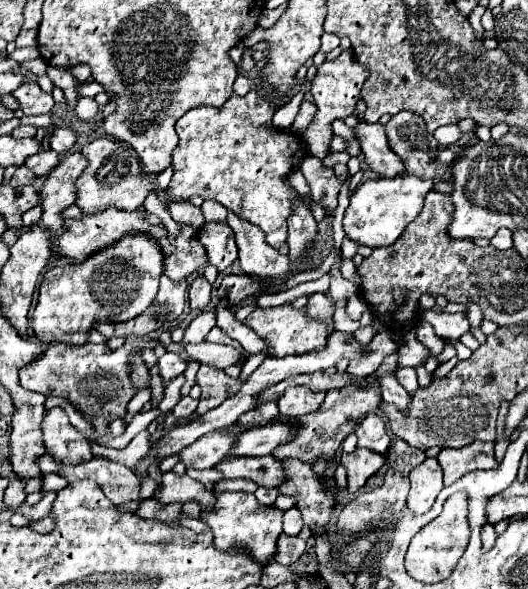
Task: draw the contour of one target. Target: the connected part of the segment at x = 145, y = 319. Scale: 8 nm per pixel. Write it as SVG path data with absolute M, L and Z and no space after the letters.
M161 275L161 289L145 313L125 323L99 323L97 321L95 329L107 339L111 339L113 335L143 337L143 335L157 331L159 327L169 327L185 309L185 291L187 291L187 281L175 283L169 277Z

